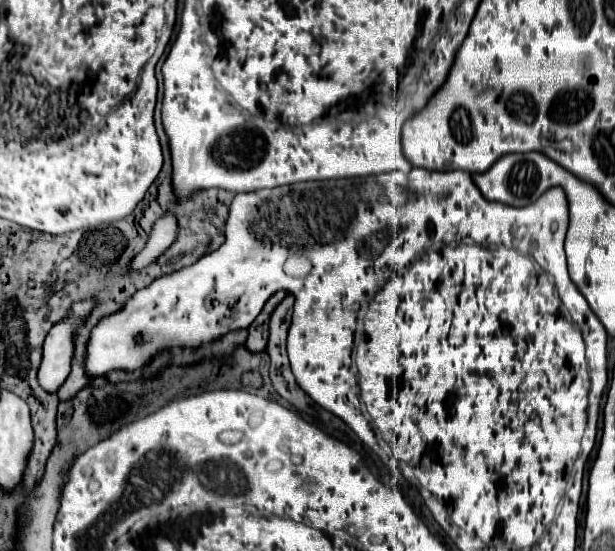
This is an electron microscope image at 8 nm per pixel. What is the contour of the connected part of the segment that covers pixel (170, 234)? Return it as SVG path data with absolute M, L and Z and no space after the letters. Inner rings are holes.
M163 212L163 216L155 220L145 246L131 260L131 264L129 264L131 272L139 272L139 270L147 268L149 264L153 264L177 240L177 230L179 230L179 224L177 224L175 214Z

